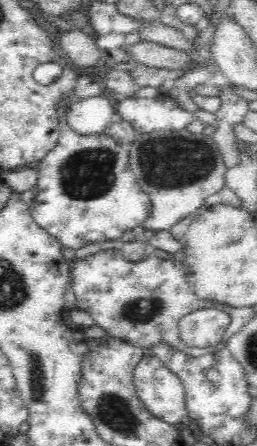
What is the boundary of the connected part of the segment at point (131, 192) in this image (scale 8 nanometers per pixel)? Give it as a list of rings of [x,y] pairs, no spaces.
[[[78,76],[71,93],[57,102],[60,128],[58,144],[42,162],[34,166],[38,171],[38,183],[34,188],[35,202],[31,208],[31,216],[51,237],[58,239],[62,246],[75,250],[90,243],[120,239],[126,230],[142,226],[152,208],[150,198],[138,185],[137,178],[130,168],[128,148],[114,142],[114,139],[106,133],[101,134],[100,137],[97,134],[87,137],[75,133],[67,123],[66,116],[74,102],[104,93],[102,80],[94,82],[94,78],[90,76]]]

